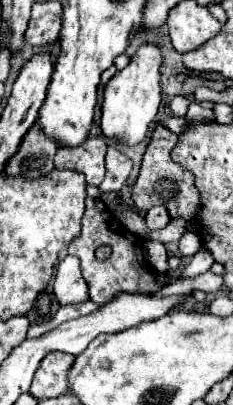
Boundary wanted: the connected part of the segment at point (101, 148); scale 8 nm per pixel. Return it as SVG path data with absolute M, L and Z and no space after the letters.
M88 137L82 145L60 147L54 157L54 167L84 173L86 183L98 187L106 175L104 155L106 155L106 141L102 137Z

